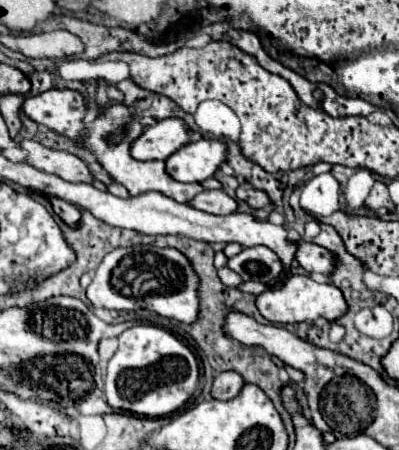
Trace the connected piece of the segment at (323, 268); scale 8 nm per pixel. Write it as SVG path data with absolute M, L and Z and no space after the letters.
M300 240L300 246L296 250L296 258L300 262L300 266L306 270L306 272L320 272L320 274L326 274L330 276L336 268L336 256L318 246L318 244L312 244L312 242L304 242Z

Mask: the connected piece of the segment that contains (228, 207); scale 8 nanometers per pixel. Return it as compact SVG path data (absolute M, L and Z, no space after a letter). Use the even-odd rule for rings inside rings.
M204 190L190 202L190 206L198 208L202 212L208 212L208 214L228 216L228 214L236 212L238 202L236 202L236 198L230 198L224 190Z

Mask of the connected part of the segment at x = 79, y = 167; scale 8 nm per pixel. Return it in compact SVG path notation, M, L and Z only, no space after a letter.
M22 140L20 146L28 152L28 164L44 172L56 174L66 182L86 182L86 184L94 182L94 176L88 170L88 166L74 154L50 150L36 140Z

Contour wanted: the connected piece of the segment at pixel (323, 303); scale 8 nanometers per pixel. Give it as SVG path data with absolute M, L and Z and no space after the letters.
M292 276L280 290L268 290L260 294L256 298L256 306L266 320L280 324L298 324L298 322L314 324L318 318L332 322L348 312L348 304L334 284L318 284L310 276Z

